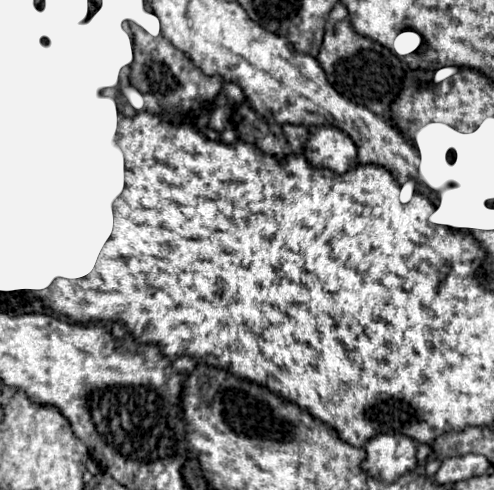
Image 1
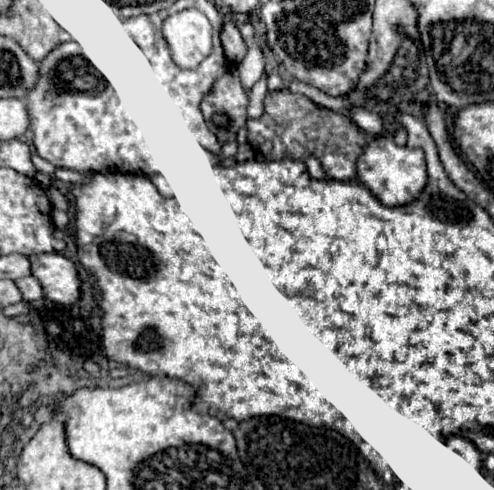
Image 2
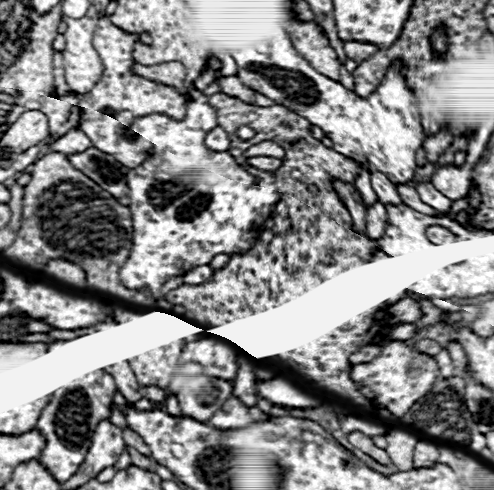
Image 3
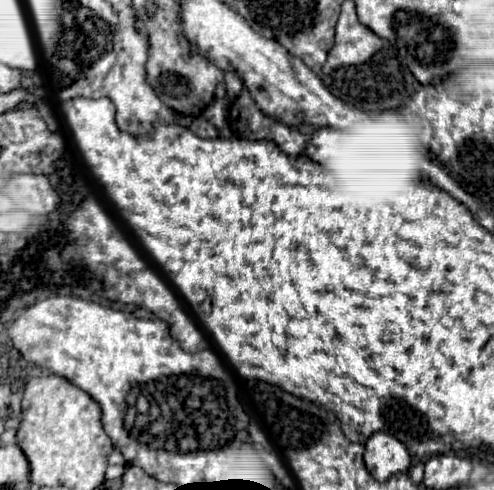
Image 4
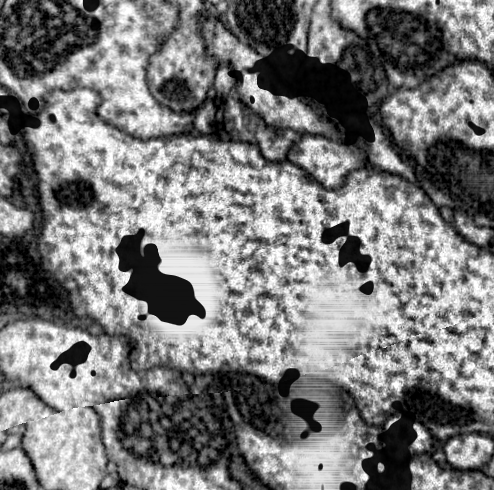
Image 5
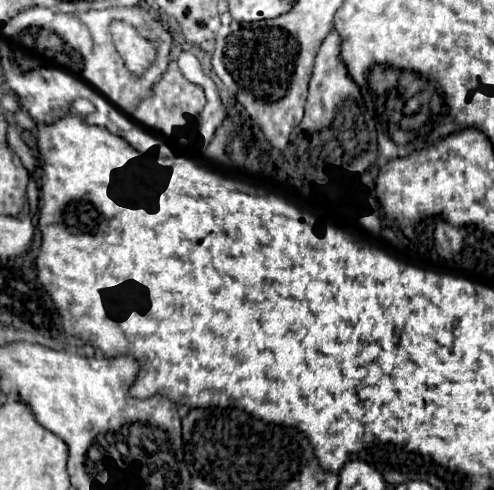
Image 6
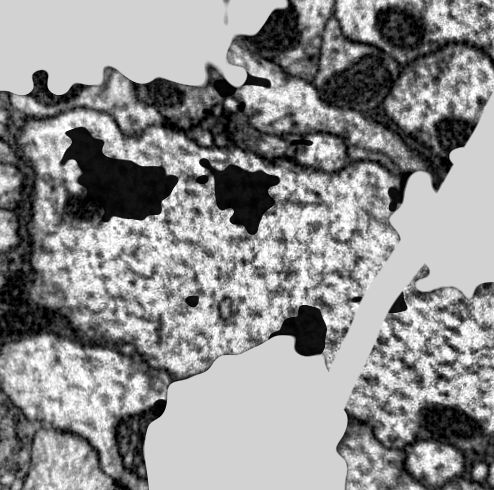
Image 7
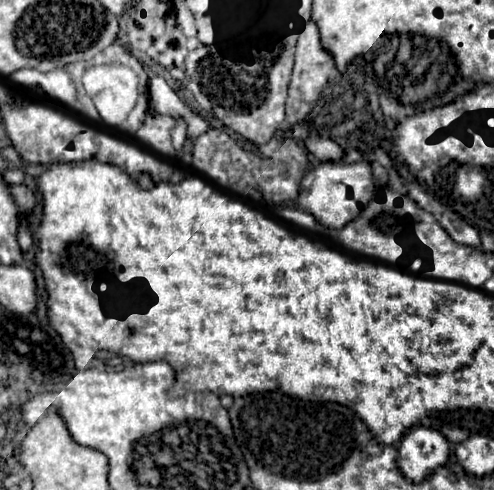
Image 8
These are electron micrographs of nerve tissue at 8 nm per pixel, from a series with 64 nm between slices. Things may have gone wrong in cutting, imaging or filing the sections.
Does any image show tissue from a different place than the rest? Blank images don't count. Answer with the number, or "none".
3

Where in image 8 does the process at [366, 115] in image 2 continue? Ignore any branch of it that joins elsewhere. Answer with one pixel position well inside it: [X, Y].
[326, 150]

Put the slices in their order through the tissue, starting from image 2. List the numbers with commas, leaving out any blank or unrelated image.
2, 8, 6, 5, 4, 7, 1

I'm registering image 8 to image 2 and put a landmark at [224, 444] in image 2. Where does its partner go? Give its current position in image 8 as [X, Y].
[223, 423]

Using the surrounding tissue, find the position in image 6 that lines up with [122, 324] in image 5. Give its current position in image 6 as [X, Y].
[118, 348]

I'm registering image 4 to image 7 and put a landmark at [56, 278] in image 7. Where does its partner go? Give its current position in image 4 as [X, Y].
[85, 241]

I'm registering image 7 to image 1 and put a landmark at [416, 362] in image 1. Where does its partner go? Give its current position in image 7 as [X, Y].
[463, 375]

